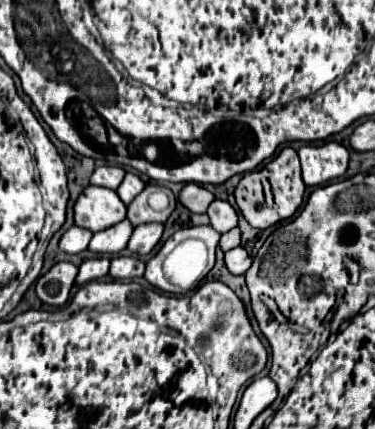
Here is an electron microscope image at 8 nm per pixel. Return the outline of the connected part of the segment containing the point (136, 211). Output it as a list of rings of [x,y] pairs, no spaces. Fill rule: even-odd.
[[[150,184],[128,205],[128,219],[134,227],[152,221],[166,223],[174,211],[174,203],[176,199],[170,189]]]

